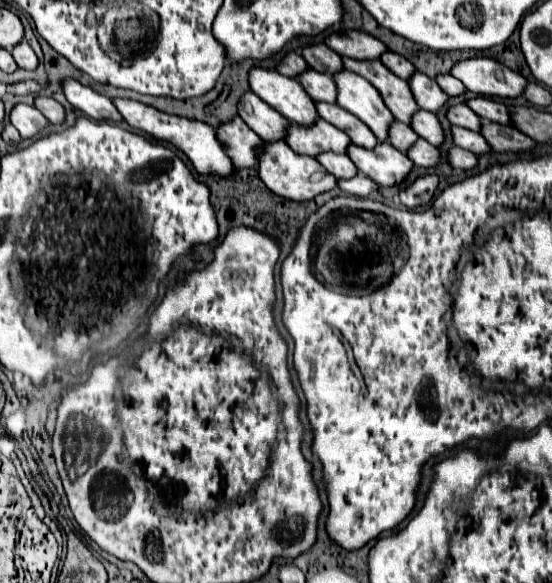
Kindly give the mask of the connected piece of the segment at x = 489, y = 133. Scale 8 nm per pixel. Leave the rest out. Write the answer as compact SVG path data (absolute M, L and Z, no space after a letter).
M482 120L480 132L496 152L526 152L536 146L532 138L528 138L514 126L502 126L490 120Z

